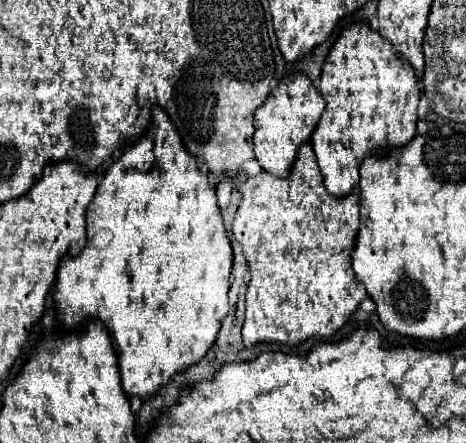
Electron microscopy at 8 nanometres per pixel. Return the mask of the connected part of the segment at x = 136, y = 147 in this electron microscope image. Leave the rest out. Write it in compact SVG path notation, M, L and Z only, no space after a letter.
M153 106L153 122L149 124L149 130L137 142L129 144L129 148L121 154L121 158L115 160L115 164L105 172L91 204L85 210L85 220L87 220L85 248L77 256L67 254L61 260L61 266L57 270L57 286L55 286L55 294L53 294L55 304L57 304L57 326L59 328L61 326L75 328L89 318L99 318L107 326L107 330L113 338L113 348L118 358L123 390L127 392L127 396L135 394L139 398L147 398L155 390L159 390L161 384L167 384L175 372L185 370L187 366L199 362L207 354L207 350L211 348L211 344L217 338L221 320L225 318L225 314L231 308L229 300L227 300L227 292L229 292L229 272L231 272L231 264L233 264L233 248L227 238L227 230L223 226L221 210L217 206L215 186L209 182L207 176L201 174L197 160L185 150L185 146L181 146L181 136L177 134L177 128L169 122L169 116L165 114L165 110L161 110L159 106Z

